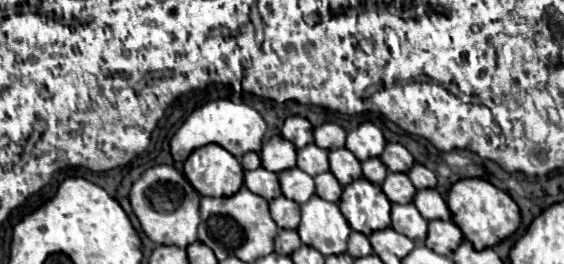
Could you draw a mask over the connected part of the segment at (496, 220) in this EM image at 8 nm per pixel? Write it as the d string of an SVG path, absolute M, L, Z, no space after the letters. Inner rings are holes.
M464 178L458 180L448 192L448 208L452 212L454 224L462 230L464 238L476 248L492 248L498 242L506 240L520 226L520 210L508 192L492 186L482 178Z

